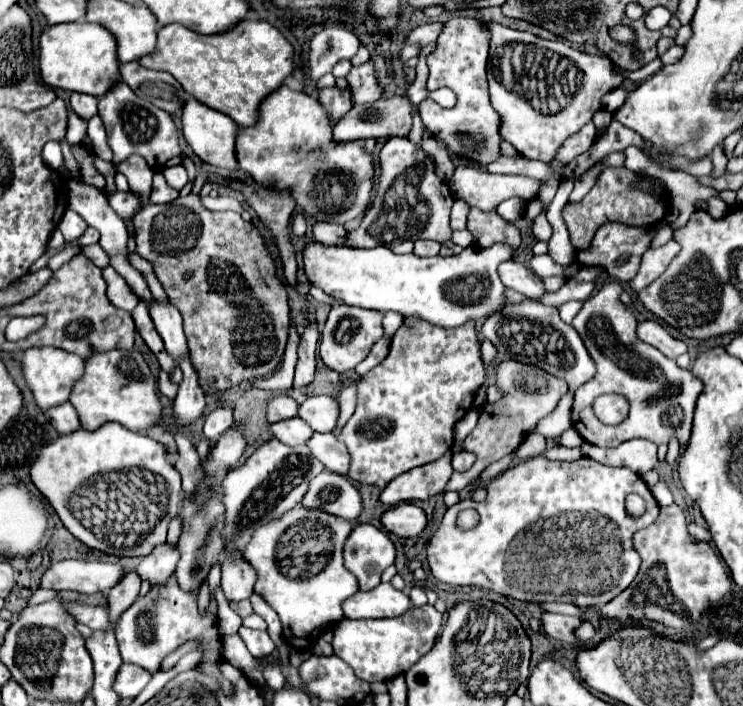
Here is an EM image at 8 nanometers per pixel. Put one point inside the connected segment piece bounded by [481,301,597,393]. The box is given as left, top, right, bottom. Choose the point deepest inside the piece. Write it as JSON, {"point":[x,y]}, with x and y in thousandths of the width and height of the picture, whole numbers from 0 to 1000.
{"point":[712,470]}

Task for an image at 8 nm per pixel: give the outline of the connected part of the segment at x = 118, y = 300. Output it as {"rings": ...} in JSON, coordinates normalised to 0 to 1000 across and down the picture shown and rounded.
{"rings":[[[149,375],[139,381],[139,392],[144,398],[144,421],[152,432],[168,441],[179,441],[187,432],[187,424],[179,415],[179,409],[168,401],[168,395]]]}

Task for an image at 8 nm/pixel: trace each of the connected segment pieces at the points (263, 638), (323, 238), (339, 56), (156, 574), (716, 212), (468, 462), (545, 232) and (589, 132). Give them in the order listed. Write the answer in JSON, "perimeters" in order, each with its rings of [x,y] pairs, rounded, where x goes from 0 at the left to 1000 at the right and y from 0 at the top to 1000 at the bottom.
{"perimeters":[[[[324,888],[322,902],[330,908],[330,914],[332,914],[332,919],[338,922],[341,931],[359,931],[370,922],[370,914],[362,905],[359,894],[341,894],[341,891]]],[[[421,316],[421,341],[432,347],[459,347],[464,330],[464,322],[459,322],[456,316]]],[[[443,38],[419,55],[416,69],[416,112],[429,115],[435,106],[445,103],[448,95],[462,84],[475,84],[483,72],[483,55],[462,38]]],[[[217,769],[206,778],[203,786],[198,786],[184,809],[190,814],[190,820],[201,820],[203,829],[214,829],[217,823],[225,823],[227,814],[233,814],[236,803],[241,797],[241,780],[238,772],[230,769]]],[[[962,276],[952,282],[952,299],[957,307],[973,307],[978,302],[978,288],[968,276]]],[[[618,639],[618,642],[610,642],[607,659],[610,659],[610,664],[612,664],[612,667],[631,667],[637,656],[639,656],[637,642],[631,642],[631,639]]],[[[725,305],[720,313],[717,313],[717,333],[723,341],[739,341],[742,333],[744,333],[744,324],[739,319],[739,313],[734,310],[734,305]]],[[[798,174],[787,177],[787,183],[771,194],[766,194],[752,211],[750,211],[750,220],[744,222],[744,228],[752,228],[752,231],[766,231],[771,222],[782,220],[785,214],[790,214],[795,208],[801,197],[801,180]]]]}

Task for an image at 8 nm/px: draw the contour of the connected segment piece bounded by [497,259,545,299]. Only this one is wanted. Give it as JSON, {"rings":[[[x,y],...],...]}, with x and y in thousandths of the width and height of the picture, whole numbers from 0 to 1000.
{"rings":[[[690,367],[677,370],[669,384],[672,384],[672,392],[674,392],[677,404],[685,407],[685,409],[693,409],[693,412],[699,412],[699,415],[704,415],[715,424],[723,424],[734,415],[731,398],[704,373],[696,373]]]}

